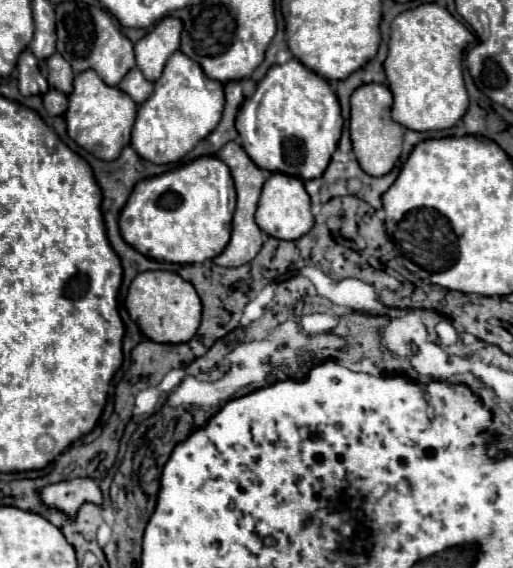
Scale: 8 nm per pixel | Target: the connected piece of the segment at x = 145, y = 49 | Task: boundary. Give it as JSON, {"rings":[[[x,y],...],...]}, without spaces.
{"rings":[[[164,17],[164,21],[156,23],[156,27],[134,45],[136,65],[148,81],[156,81],[160,77],[166,59],[180,45],[180,33],[182,21],[176,17]]]}

